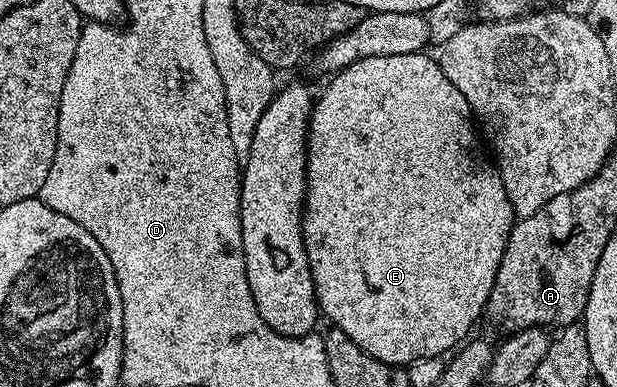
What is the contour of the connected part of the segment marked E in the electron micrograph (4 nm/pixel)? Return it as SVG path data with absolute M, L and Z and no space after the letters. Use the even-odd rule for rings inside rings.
M421 52L419 54L407 54L406 56L370 56L366 60L358 60L346 68L335 71L329 77L332 79L329 80L328 87L315 99L312 117L308 119L308 187L304 193L304 247L316 289L316 305L320 307L321 315L325 319L328 317L335 329L346 332L346 336L350 336L350 340L354 340L354 344L358 344L358 348L362 348L362 352L374 356L374 360L382 360L391 366L403 366L405 368L414 360L438 358L455 351L473 333L473 331L471 332L472 325L485 313L488 297L494 288L494 280L498 276L498 268L502 264L504 249L514 225L512 205L506 196L506 188L500 179L499 169L493 163L491 166L490 163L484 162L484 154L480 151L481 139L478 137L478 130L474 125L474 115L466 96L462 96L462 92L458 92L458 88L454 88L454 84L450 84L450 80L446 80L446 72L442 72L439 61L435 57L427 58L426 55L427 53Z

